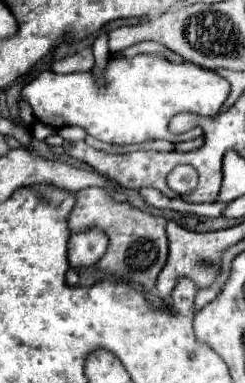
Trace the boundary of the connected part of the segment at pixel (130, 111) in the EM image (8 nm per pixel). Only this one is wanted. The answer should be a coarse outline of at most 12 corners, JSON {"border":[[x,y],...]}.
{"border":[[157,53],[39,73],[37,121],[105,143],[171,143],[177,113],[213,117],[229,81]]}

